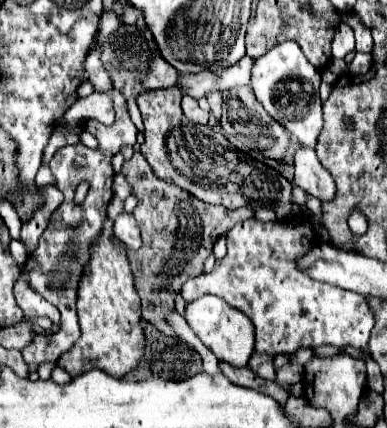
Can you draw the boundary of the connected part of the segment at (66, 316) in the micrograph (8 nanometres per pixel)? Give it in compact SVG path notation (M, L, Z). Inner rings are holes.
M94 47L88 57L86 57L86 73L84 79L90 81L94 85L96 91L106 91L112 95L112 101L116 103L116 121L114 125L106 127L106 125L96 125L96 139L100 141L100 147L96 151L84 147L84 145L74 145L74 147L64 147L62 151L58 151L52 161L50 161L50 169L58 181L58 189L64 193L64 203L60 205L60 209L52 215L52 221L48 225L48 229L44 231L44 235L40 237L40 245L34 251L34 255L30 257L30 285L36 293L40 293L46 301L50 301L52 305L58 307L60 311L60 329L54 333L52 339L38 335L32 339L32 343L28 347L22 349L24 361L28 365L40 365L46 361L56 363L58 357L62 353L66 353L68 349L74 347L74 343L80 337L80 327L78 327L78 317L76 317L76 291L78 291L78 279L82 275L82 267L86 267L86 263L90 261L90 243L94 243L94 239L98 237L98 231L102 227L102 221L106 219L106 207L112 201L114 193L112 193L112 177L114 177L114 169L110 165L110 157L116 155L120 151L120 147L124 145L134 145L136 143L136 127L128 115L128 105L126 99L120 91L114 89L114 83L104 67L104 63L100 61L100 51L98 47ZM80 181L90 181L90 191L88 197L84 201L82 207L74 207L74 189ZM68 243L72 243L74 255L68 257Z

